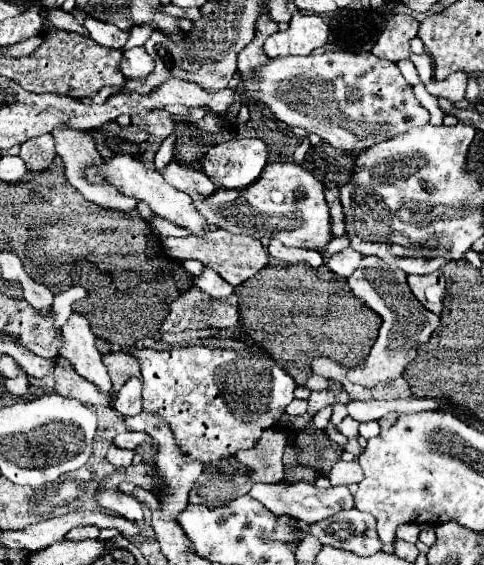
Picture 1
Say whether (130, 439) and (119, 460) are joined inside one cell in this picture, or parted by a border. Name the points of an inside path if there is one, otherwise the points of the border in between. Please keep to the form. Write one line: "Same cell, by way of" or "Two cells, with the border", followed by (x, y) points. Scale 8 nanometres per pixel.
Two cells, with the border (112, 442), (114, 443), (114, 446), (117, 446), (118, 448), (126, 450), (136, 450)

